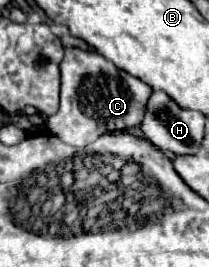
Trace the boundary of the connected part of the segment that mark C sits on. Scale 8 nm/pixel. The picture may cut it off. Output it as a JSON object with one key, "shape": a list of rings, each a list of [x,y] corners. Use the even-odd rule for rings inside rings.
{"shape":[[[65,49],[65,59],[61,63],[61,107],[55,115],[47,117],[47,125],[51,133],[67,145],[83,147],[103,133],[139,127],[151,93],[153,89],[147,83],[119,71],[103,55],[81,49]]]}

